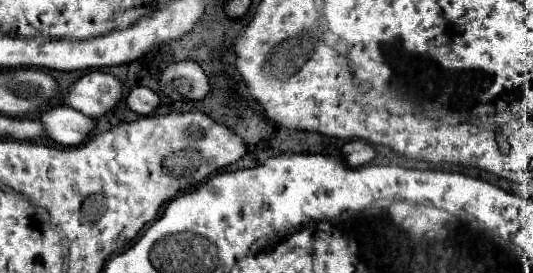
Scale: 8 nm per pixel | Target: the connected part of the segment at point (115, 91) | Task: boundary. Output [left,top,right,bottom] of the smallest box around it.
[64,71,124,119]

